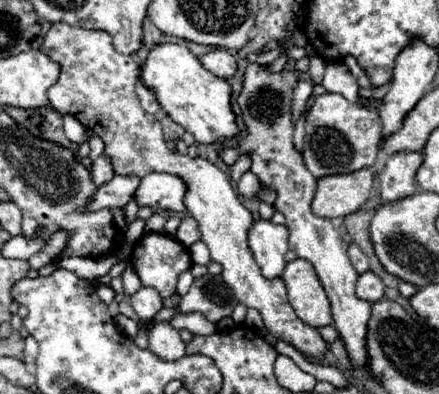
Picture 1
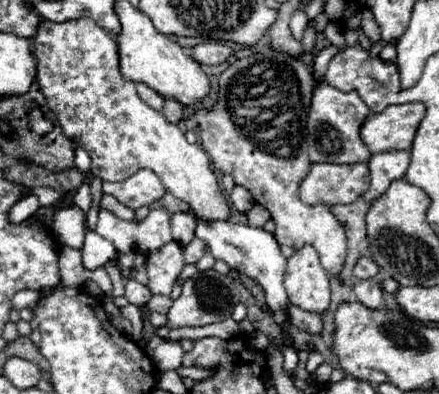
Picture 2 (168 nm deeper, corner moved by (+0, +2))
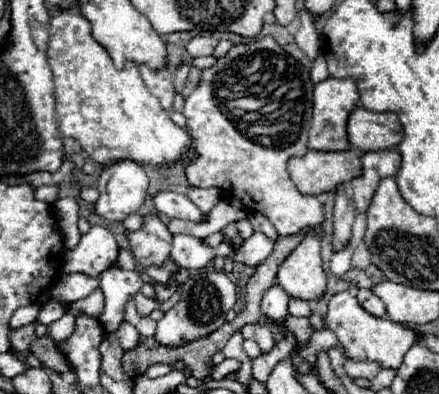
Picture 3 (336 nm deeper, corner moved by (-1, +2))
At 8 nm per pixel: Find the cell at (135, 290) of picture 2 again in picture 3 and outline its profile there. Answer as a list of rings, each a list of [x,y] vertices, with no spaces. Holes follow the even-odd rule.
[[[112,266],[100,276],[100,288],[106,296],[106,308],[100,314],[100,322],[106,330],[116,330],[120,324],[120,308],[126,300],[140,292],[142,278],[138,272]]]

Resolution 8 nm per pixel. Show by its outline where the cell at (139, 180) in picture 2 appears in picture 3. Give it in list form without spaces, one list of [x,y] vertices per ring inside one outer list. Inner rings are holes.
[[[120,162],[104,168],[98,180],[100,198],[96,214],[110,222],[120,222],[136,212],[148,196],[148,176],[136,162]]]

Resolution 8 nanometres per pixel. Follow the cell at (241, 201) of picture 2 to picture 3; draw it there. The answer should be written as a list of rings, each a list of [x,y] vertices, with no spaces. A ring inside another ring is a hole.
[[[238,198],[222,199],[208,214],[208,222],[196,224],[190,220],[170,220],[168,230],[172,234],[190,234],[196,238],[206,238],[223,230],[228,224],[246,218],[246,208]]]

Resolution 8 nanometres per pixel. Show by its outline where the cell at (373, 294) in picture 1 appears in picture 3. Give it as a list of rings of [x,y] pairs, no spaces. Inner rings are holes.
[[[360,288],[360,290],[356,290],[356,298],[358,298],[360,306],[362,306],[366,312],[370,312],[370,314],[374,314],[374,316],[380,316],[380,318],[386,318],[386,316],[388,316],[384,302],[382,302],[372,290]]]

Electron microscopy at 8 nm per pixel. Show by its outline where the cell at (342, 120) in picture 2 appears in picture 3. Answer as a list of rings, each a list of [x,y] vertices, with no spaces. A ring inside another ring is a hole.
[[[328,78],[314,88],[314,116],[312,116],[312,128],[310,128],[310,150],[326,150],[326,152],[342,152],[350,150],[348,140],[348,118],[352,110],[358,106],[358,88],[352,78]]]

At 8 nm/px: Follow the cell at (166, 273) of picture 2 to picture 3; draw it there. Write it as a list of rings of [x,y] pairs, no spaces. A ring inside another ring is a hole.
[[[178,234],[174,236],[170,258],[174,260],[176,266],[196,270],[196,268],[204,268],[214,258],[214,250],[206,246],[200,238]]]

